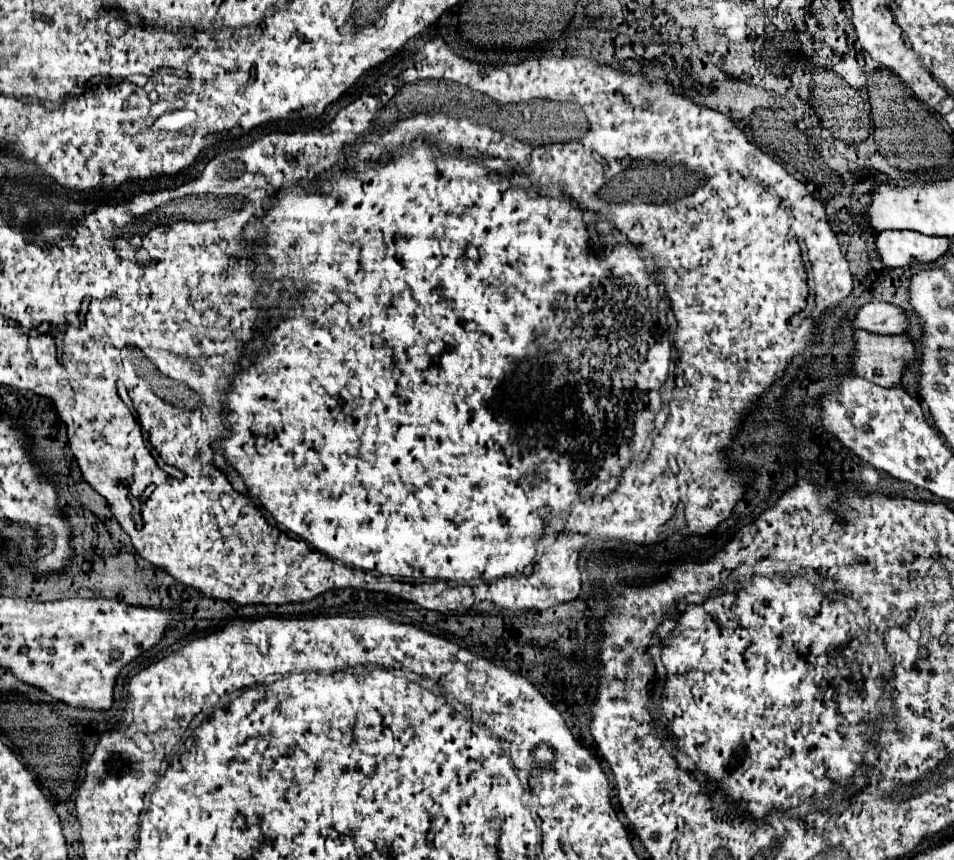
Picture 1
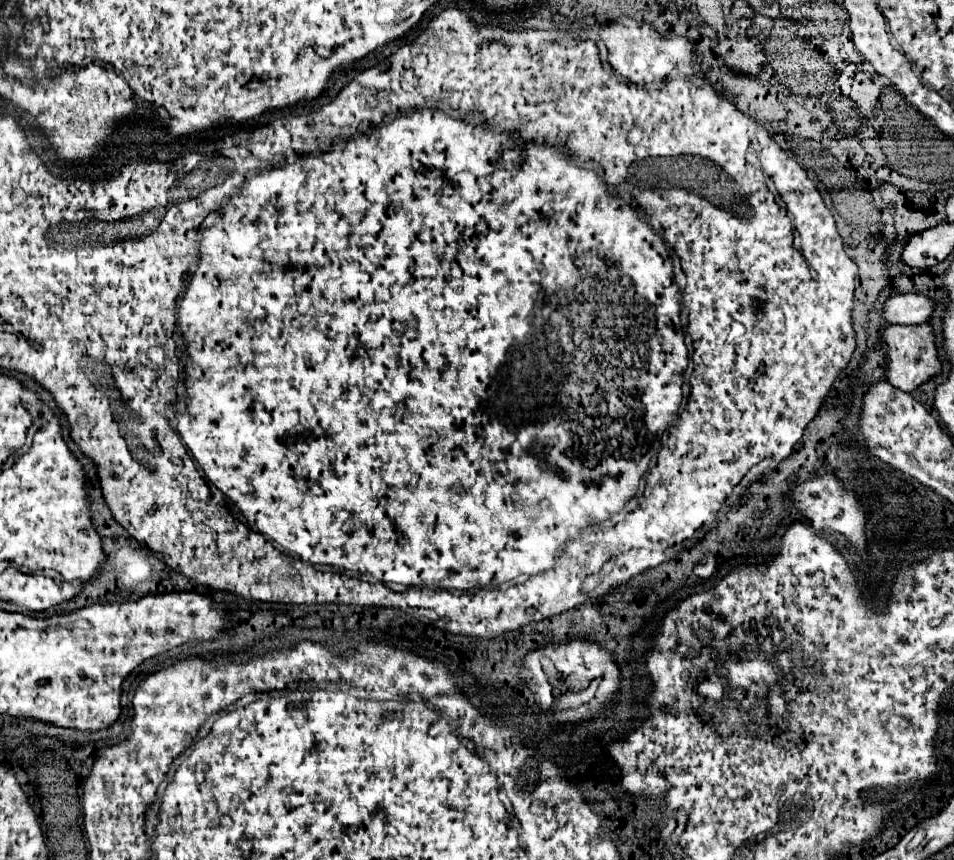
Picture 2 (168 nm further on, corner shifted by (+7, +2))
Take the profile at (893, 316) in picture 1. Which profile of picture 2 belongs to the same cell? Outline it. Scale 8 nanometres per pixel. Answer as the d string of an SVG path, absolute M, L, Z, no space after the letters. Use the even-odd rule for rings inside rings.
M895 294L885 302L885 320L891 324L923 324L933 316L937 300L925 294Z

